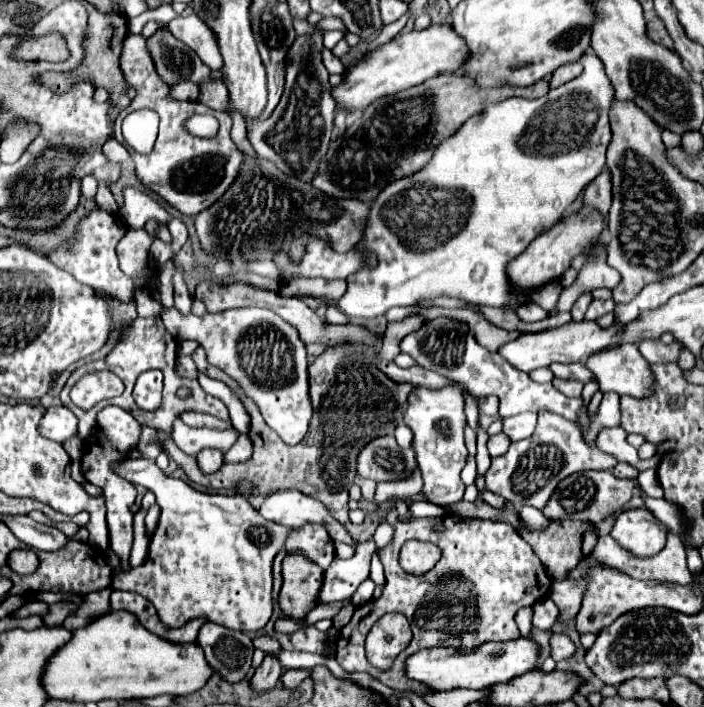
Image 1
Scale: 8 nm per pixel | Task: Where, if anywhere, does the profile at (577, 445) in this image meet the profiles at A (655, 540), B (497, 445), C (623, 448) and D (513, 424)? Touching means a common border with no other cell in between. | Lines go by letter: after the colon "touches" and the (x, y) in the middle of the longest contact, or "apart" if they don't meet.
A: apart
B: touches (504, 452)
C: touches (607, 453)
D: touches (531, 433)

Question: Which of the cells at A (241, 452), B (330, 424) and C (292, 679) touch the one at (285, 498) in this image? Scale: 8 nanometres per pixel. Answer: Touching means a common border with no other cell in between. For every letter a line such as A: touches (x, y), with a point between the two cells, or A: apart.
A: apart
B: touches (323, 504)
C: apart

